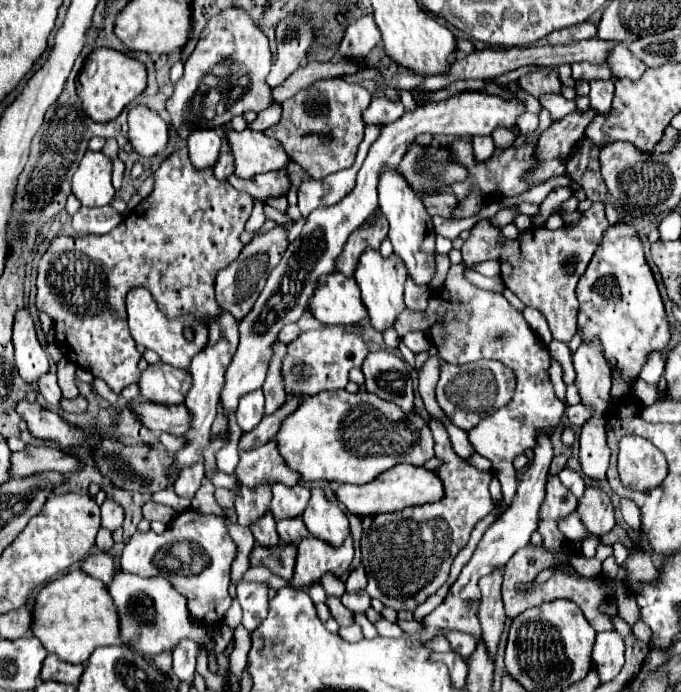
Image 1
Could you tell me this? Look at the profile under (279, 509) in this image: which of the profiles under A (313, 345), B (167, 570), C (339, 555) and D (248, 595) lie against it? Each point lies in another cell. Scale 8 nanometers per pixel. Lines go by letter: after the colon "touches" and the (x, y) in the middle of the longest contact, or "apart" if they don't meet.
A: apart
B: apart
C: apart
D: apart

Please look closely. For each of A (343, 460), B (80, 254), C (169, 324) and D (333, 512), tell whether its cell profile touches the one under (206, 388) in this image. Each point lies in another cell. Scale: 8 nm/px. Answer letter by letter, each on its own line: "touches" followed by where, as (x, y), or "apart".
A: apart
B: touches (212, 315)
C: touches (202, 349)
D: apart

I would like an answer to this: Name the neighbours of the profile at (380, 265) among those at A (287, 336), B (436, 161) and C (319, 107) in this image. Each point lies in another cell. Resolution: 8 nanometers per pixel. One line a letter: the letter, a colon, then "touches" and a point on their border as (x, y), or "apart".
A: apart
B: apart
C: apart

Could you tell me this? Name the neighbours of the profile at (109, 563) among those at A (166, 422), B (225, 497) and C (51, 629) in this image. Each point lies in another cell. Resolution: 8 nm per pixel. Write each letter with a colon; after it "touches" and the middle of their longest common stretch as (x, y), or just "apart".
A: apart
B: apart
C: touches (94, 576)

